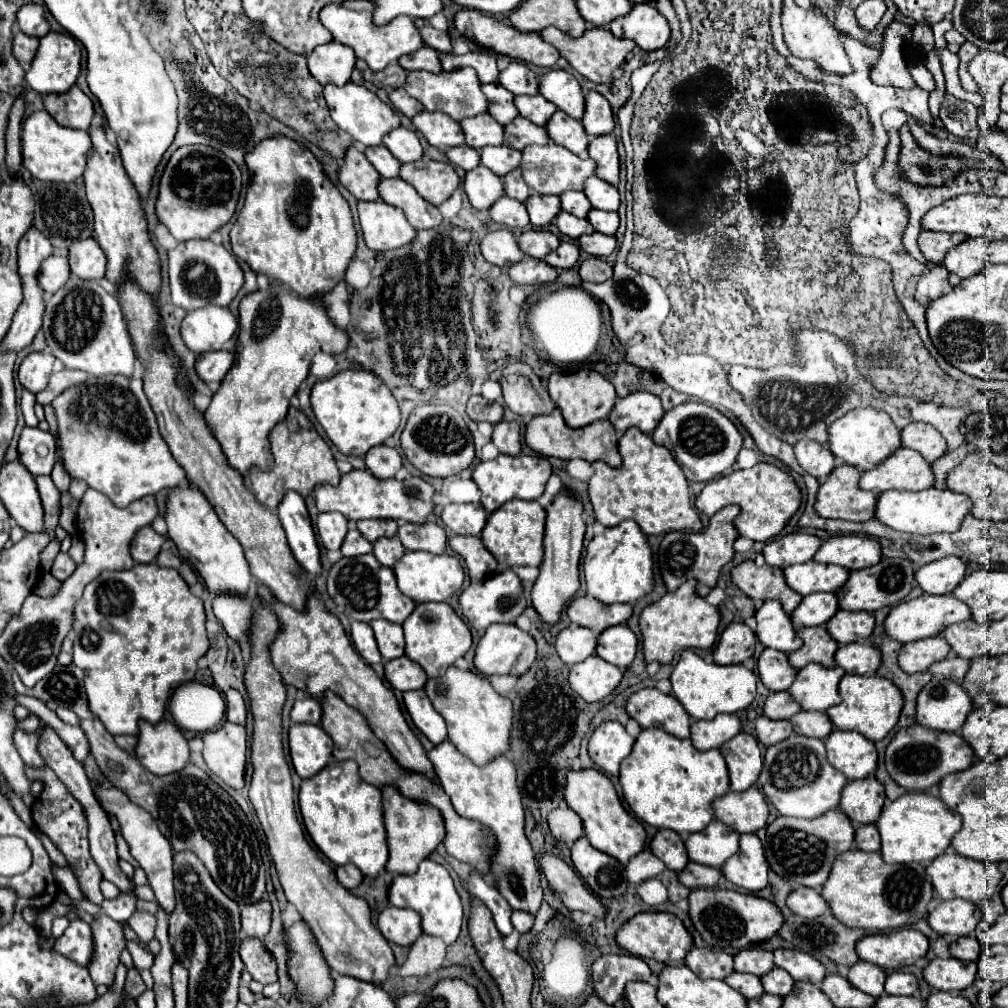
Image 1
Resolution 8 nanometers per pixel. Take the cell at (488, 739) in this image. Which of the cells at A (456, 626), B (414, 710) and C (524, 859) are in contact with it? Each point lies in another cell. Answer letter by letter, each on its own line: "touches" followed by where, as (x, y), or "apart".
A: touches (442, 675)
B: touches (433, 707)
C: touches (471, 759)

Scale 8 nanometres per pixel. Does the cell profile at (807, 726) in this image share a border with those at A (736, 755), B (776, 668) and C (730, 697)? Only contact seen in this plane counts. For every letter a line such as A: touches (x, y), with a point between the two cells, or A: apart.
A: apart
B: apart
C: apart

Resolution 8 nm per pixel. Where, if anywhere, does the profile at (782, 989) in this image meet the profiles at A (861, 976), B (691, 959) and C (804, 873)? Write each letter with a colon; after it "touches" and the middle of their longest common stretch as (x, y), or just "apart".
A: apart
B: apart
C: apart

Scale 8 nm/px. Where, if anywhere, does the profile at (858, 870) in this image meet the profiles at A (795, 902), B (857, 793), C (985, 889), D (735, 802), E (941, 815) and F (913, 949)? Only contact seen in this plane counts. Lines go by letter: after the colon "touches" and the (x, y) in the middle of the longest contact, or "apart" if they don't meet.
A: touches (824, 900)
B: apart
C: touches (928, 879)
D: apart
E: touches (899, 863)
F: touches (890, 930)

